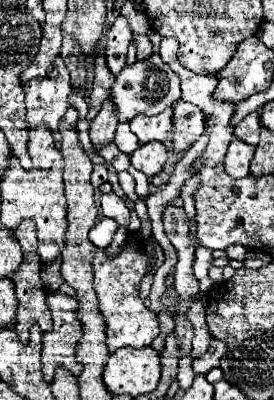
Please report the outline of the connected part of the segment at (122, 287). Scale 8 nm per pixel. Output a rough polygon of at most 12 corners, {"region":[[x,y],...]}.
{"region":[[143,243],[95,249],[95,293],[109,353],[149,347],[157,317],[137,299]]}

